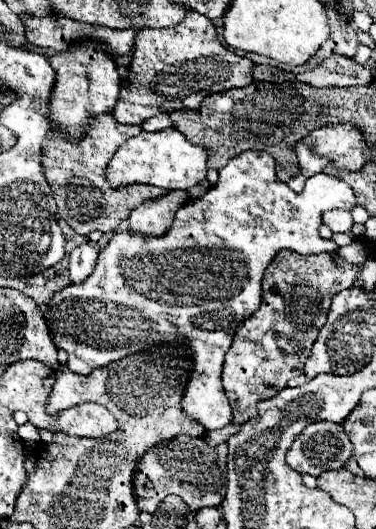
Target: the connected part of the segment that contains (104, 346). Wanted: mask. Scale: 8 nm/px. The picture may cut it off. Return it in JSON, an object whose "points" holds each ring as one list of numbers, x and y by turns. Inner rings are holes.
{"points":[[244,151,220,169,218,183,212,185,206,195,186,201,176,211,174,223,164,237,150,239,130,231,114,235,106,249,102,249,92,275,82,285,68,285,46,305,44,317,54,335,54,343,68,353,68,369,86,375,132,353,142,353,142,349,148,349,150,345,186,341,186,345,194,349,194,365,180,409,206,431,228,425,232,415,220,375,238,325,260,305,260,281,266,265,272,263,272,257,282,249,292,249,302,255,338,251,338,245,332,239,324,239,318,233,322,213,328,209,352,209,356,205,354,191,340,179,318,173,306,179,304,191,294,193,276,177,274,167,274,159,266,151]]}

